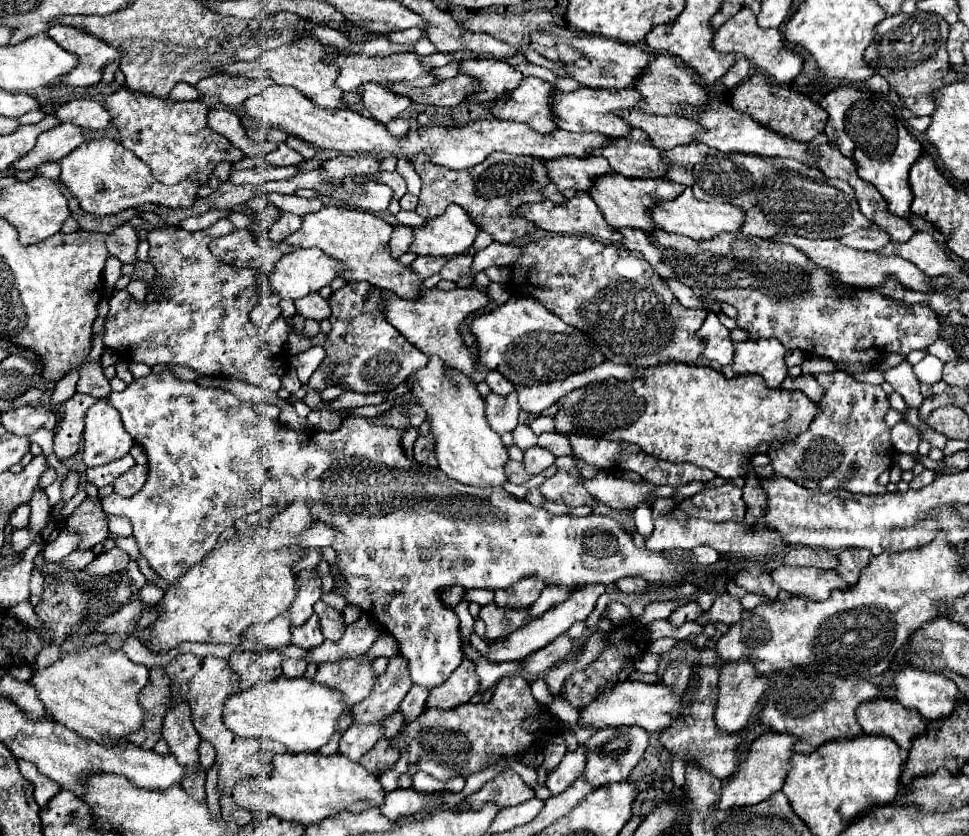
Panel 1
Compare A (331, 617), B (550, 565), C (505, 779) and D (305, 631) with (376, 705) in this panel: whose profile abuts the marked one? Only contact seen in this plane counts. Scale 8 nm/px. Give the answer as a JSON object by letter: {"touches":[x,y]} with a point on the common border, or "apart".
{"A":"apart","B":{"touches":[407,666]},"C":"apart","D":"apart"}

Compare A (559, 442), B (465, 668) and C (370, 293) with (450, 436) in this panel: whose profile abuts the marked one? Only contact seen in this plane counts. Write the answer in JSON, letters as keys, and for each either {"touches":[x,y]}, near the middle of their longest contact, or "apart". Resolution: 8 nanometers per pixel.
{"A":"apart","B":"apart","C":{"touches":[419,369]}}

